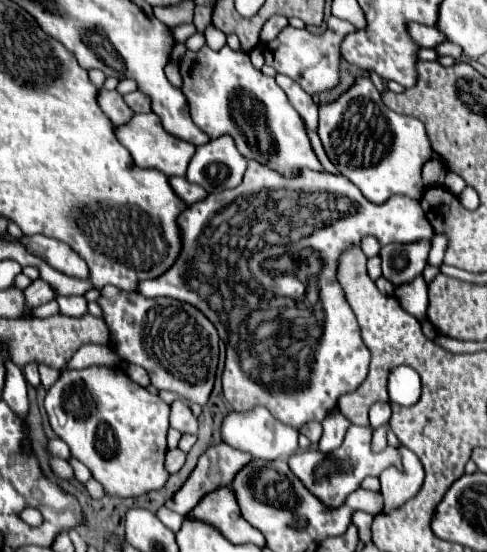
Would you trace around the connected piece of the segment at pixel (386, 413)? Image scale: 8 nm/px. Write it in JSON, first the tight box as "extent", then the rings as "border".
{"extent":[370,403,392,429],"border":[[[374,403],[370,409],[370,425],[378,429],[390,421],[390,415],[392,415],[390,403]]]}

